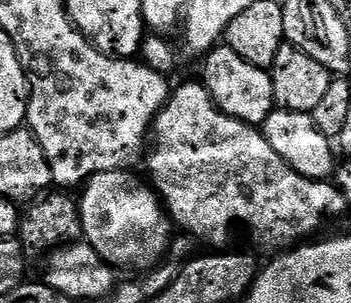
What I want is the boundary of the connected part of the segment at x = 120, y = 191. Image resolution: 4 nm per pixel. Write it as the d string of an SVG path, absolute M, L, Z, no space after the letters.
M129 170L100 172L85 181L79 192L81 231L106 264L148 270L170 251L171 221L156 191L148 183L140 184L133 174Z

